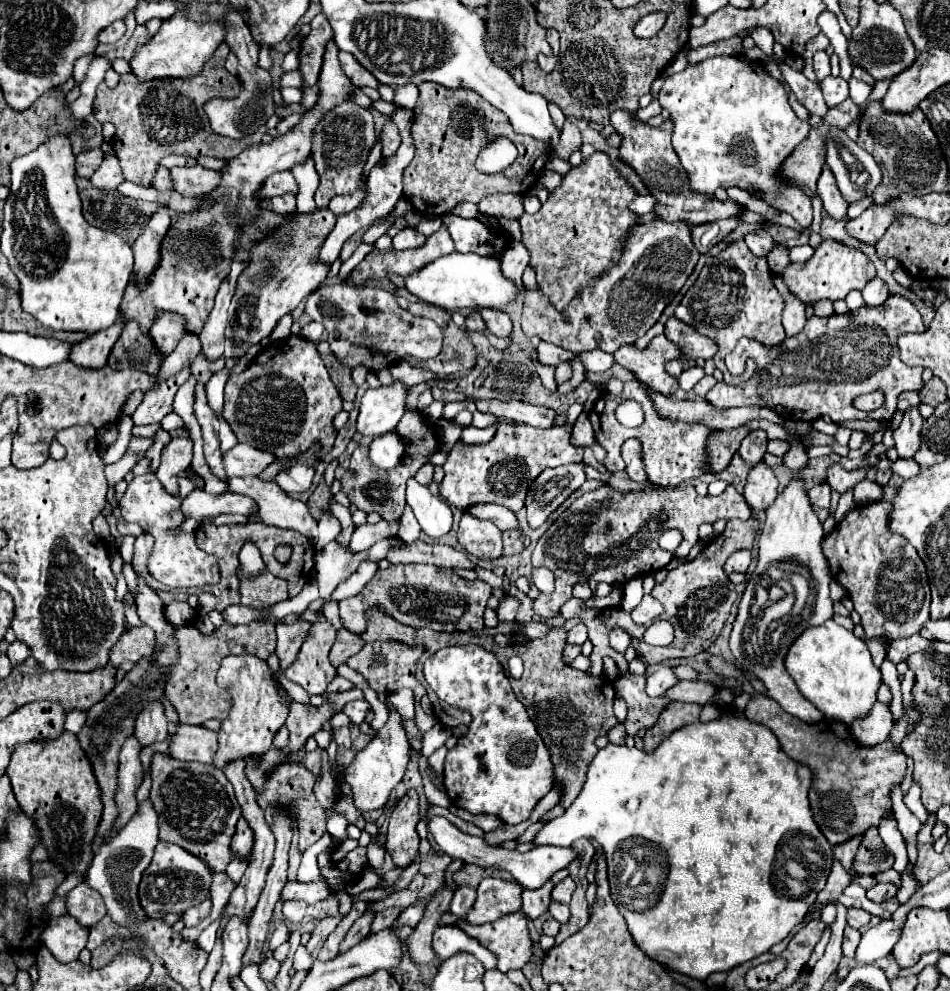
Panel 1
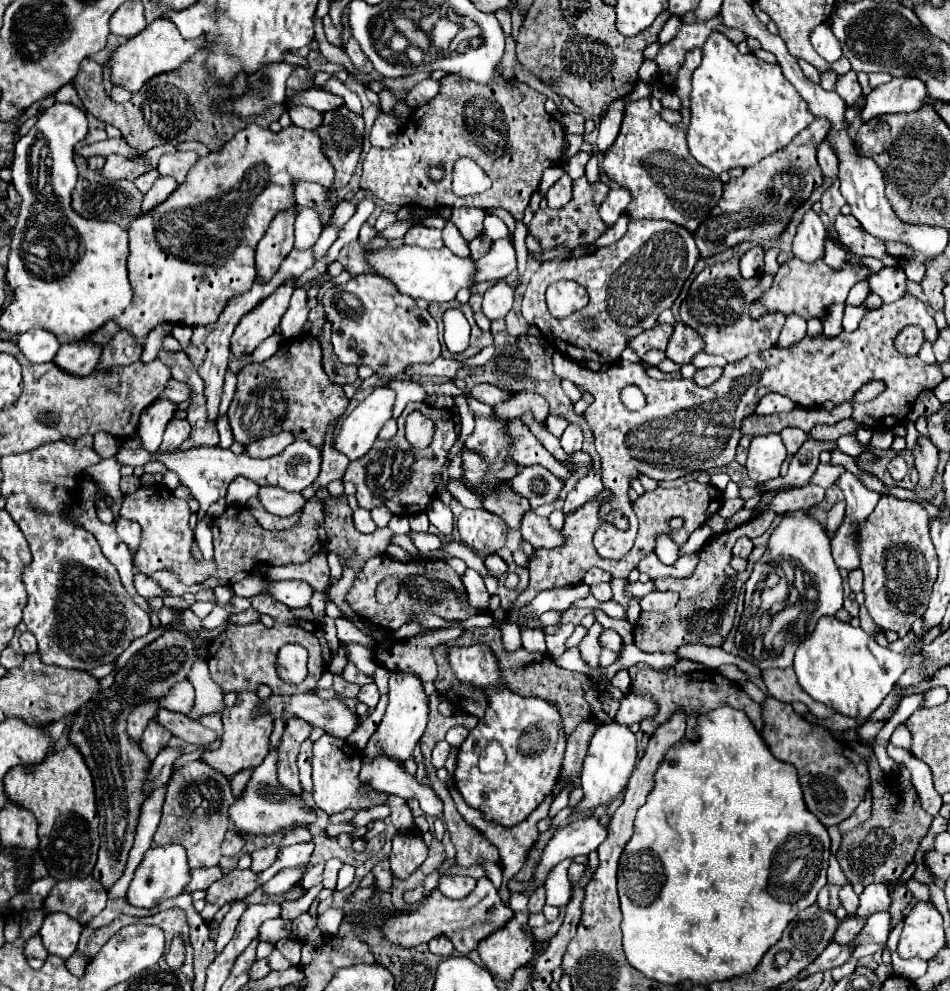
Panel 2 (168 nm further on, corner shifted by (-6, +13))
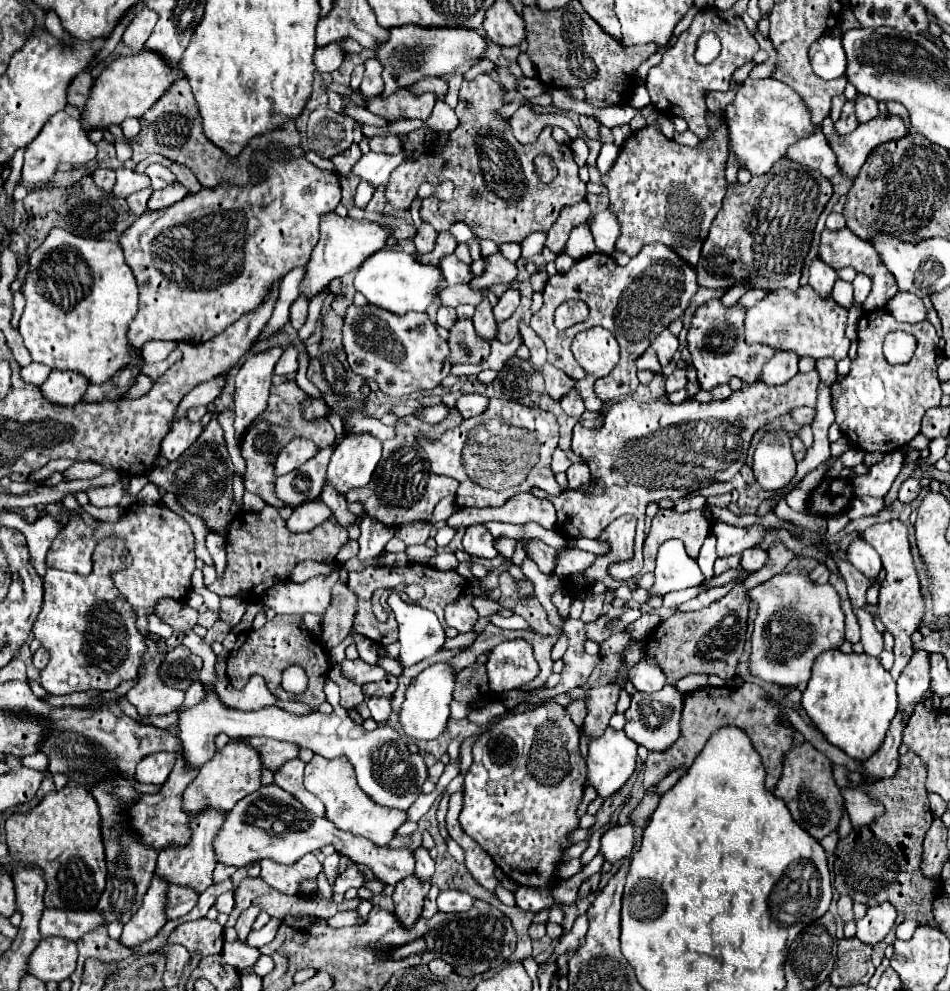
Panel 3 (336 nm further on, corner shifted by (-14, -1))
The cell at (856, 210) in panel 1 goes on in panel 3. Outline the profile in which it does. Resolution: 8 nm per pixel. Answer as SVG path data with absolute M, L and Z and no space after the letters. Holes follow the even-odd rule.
M832 212L826 219L825 227L829 230L841 230L846 227L846 220L842 214Z

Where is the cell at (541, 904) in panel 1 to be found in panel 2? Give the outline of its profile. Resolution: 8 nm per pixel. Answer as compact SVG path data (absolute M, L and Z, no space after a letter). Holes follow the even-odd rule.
M538 886L538 888L530 894L530 904L528 904L530 912L532 912L532 914L534 914L534 912L540 912L542 906L544 906L544 900L546 900L546 888L544 888L544 886Z

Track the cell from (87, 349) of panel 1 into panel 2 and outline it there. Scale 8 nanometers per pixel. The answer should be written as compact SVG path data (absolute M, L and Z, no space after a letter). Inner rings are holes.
M70 342L62 344L54 364L66 368L66 372L76 372L76 376L88 376L96 370L100 362L102 346L94 342Z

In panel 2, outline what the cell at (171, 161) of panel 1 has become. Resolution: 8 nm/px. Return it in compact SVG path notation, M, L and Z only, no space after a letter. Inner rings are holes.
M170 142L160 145L150 152L146 152L146 156L138 158L138 160L128 160L124 156L118 156L118 154L110 154L106 158L106 164L104 168L100 170L106 178L114 178L114 180L120 180L120 178L126 178L126 180L136 180L138 176L146 174L148 170L154 170L158 168L158 160L164 153L174 153L177 149Z

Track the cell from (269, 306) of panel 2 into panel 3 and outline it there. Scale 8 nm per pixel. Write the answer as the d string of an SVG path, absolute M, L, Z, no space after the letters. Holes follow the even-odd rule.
M272 348L264 354L256 354L244 362L236 374L234 390L234 430L236 442L242 442L248 426L266 410L268 392L272 386L272 370L280 358L282 350Z

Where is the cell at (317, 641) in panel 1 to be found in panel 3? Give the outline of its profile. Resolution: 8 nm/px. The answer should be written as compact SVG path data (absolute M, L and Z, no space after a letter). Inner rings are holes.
M288 616L288 622L266 622L260 630L246 630L238 634L236 648L228 656L226 676L236 690L242 690L254 674L260 674L266 680L266 686L272 694L276 694L282 700L292 700L292 694L288 694L280 684L280 676L288 666L300 666L308 676L308 688L298 700L302 700L312 708L318 708L322 702L326 702L322 688L330 668L328 656L326 652L322 652L322 646L318 644L318 640L311 632L306 630L306 626L302 624L302 618L298 616Z

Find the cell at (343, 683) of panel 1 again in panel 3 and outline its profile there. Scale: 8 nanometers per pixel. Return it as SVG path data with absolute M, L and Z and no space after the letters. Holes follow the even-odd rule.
M386 676L386 678L380 680L380 682L366 684L366 686L364 686L364 694L366 694L366 696L386 696L386 698L392 698L394 692L396 692L396 688L398 688L398 678Z

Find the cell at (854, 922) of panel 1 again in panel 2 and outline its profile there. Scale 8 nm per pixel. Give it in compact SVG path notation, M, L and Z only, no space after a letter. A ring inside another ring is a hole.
M846 884L844 888L840 888L840 904L846 908L848 914L854 914L858 910L858 894L852 890L852 884Z

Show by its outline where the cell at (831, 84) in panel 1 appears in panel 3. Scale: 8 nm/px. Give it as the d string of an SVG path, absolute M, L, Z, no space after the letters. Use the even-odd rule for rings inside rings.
M856 96L856 116L860 122L870 122L880 114L878 110L878 102L874 102L874 98L868 96Z

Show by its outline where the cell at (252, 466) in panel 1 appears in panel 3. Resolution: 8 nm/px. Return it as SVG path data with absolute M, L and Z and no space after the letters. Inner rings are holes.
M294 438L286 448L282 448L280 456L276 458L274 472L276 472L276 476L288 474L288 472L296 470L298 466L302 466L304 462L308 462L310 458L314 458L316 454L318 454L318 446L312 440Z

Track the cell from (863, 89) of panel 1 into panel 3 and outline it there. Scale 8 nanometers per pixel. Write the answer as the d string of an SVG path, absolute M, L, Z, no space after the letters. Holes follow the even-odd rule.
M814 130L812 134L800 138L796 144L792 144L786 150L786 158L804 166L810 166L814 170L820 170L826 178L832 178L838 174L838 166L834 162L834 152L830 146L826 146L826 138L820 130Z

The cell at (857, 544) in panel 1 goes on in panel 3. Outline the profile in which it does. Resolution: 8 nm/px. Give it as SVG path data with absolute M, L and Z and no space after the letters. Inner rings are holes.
M898 520L874 524L868 530L864 530L864 538L880 554L882 566L886 570L886 578L882 580L882 588L880 588L878 614L880 614L880 620L884 622L886 630L890 630L896 638L896 644L894 644L896 658L894 658L894 666L890 670L892 678L896 680L912 656L910 634L916 632L916 624L922 620L922 612L924 612L920 582L918 582L918 574L916 574L912 554L910 554L910 544L908 544L908 528Z

